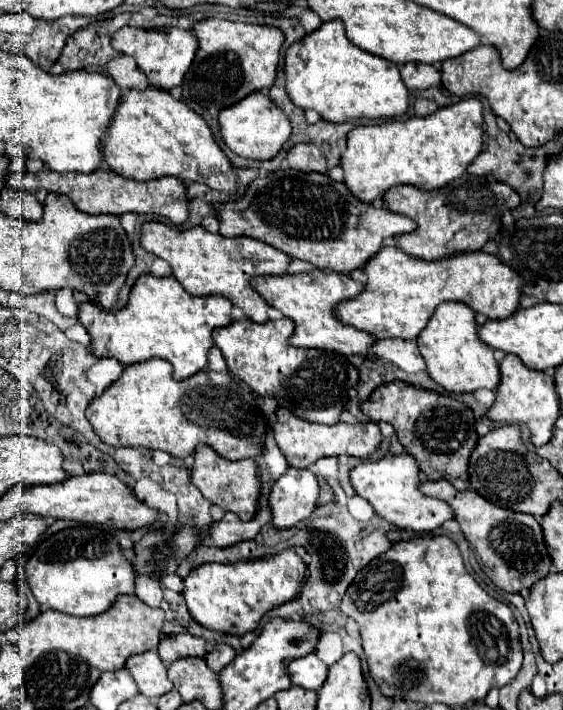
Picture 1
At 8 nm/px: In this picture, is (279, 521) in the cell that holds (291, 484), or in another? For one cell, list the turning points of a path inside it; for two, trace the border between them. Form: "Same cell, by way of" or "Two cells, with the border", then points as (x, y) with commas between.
Same cell, by way of (287, 503)

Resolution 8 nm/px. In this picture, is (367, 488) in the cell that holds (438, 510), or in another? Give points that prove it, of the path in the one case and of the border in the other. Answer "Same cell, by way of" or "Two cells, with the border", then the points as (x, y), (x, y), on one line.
Same cell, by way of (424, 505), (398, 501)

